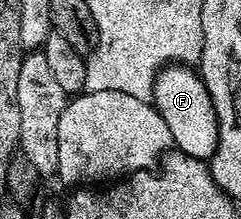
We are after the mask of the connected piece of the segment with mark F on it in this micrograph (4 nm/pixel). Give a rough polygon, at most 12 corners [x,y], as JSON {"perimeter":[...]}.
{"perimeter":[[166,66],[151,102],[173,146],[202,160],[217,117],[196,69]]}

